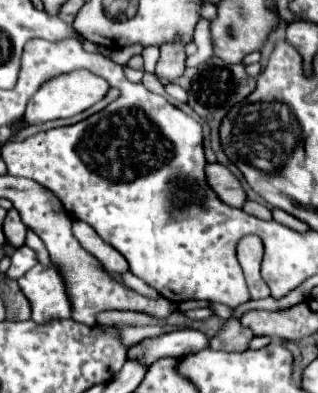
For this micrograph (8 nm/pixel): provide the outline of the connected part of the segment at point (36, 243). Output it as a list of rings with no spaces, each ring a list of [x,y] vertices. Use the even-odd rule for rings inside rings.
[[[28,230],[26,234],[26,244],[32,248],[32,250],[36,250],[36,252],[40,252],[40,256],[42,256],[42,264],[44,266],[48,266],[50,264],[50,256],[48,256],[48,250],[44,248],[44,244],[42,244],[42,240],[38,238],[38,234],[34,232],[34,230]]]

